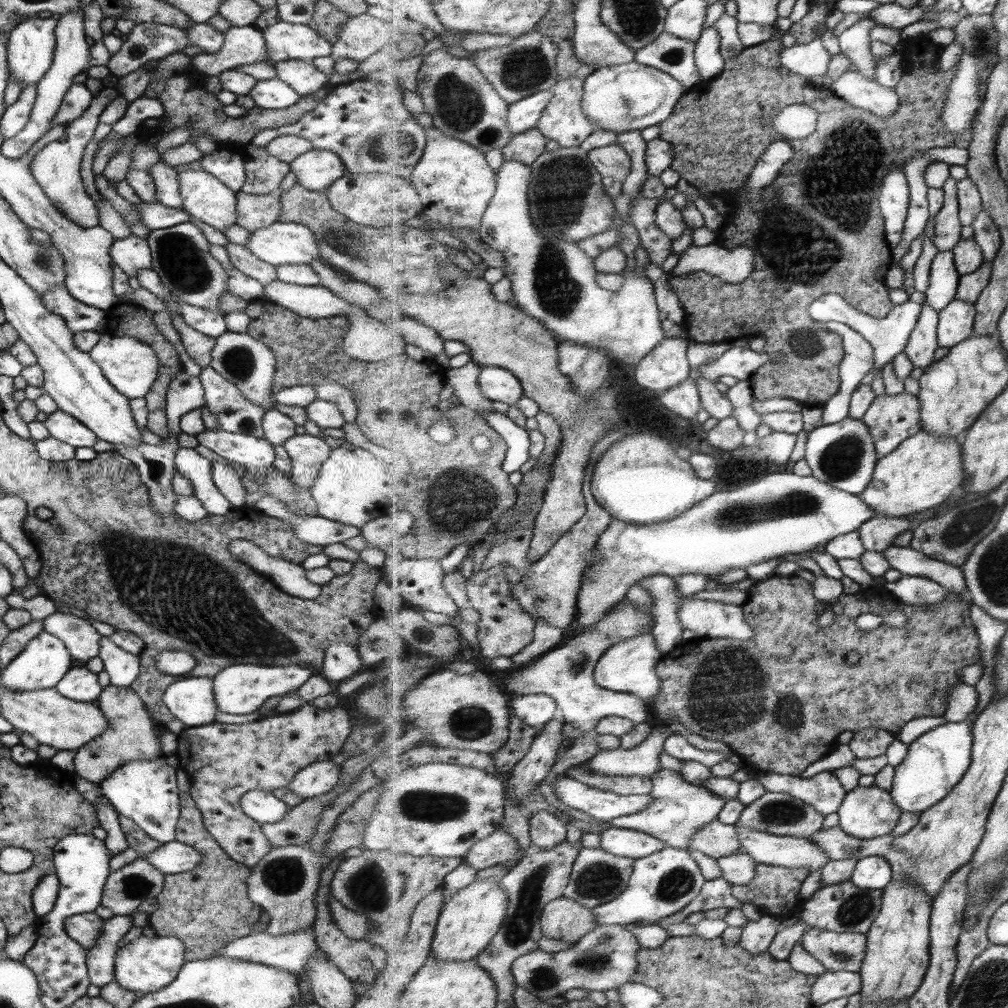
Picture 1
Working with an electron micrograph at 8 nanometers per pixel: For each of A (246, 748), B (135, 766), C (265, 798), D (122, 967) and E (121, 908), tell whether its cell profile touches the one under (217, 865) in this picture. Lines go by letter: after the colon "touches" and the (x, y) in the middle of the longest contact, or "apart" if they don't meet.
A: touches (211, 835)
B: touches (178, 814)
C: apart
D: touches (178, 939)
E: touches (162, 886)

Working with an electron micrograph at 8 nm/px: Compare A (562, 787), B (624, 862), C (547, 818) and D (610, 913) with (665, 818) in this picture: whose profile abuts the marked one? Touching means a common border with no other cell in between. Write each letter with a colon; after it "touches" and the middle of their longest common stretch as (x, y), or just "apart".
A: touches (637, 811)
B: apart
C: apart
D: touches (679, 847)

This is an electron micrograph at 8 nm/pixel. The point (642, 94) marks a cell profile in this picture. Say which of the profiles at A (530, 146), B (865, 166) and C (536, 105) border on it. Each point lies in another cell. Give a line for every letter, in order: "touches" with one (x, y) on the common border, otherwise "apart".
A: apart
B: touches (674, 108)
C: apart

